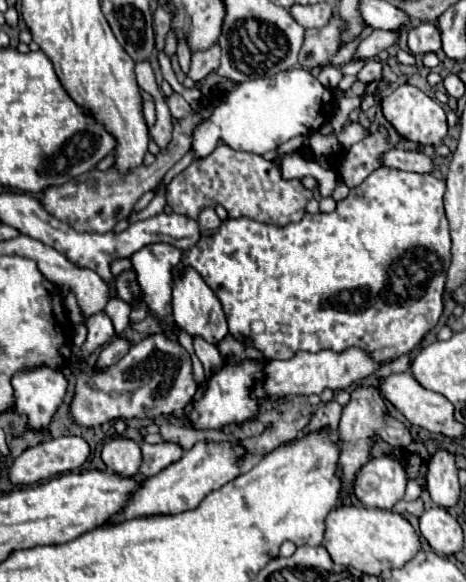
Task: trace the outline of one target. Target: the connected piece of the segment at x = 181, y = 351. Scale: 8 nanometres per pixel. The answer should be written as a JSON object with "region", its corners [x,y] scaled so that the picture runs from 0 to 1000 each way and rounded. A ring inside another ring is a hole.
{"region":[[[350,570],[307,581],[238,632],[178,636],[165,649],[152,715],[170,732],[217,732],[251,718],[341,718],[393,708],[393,698],[414,684],[423,656],[414,653],[410,612],[401,601]]]}

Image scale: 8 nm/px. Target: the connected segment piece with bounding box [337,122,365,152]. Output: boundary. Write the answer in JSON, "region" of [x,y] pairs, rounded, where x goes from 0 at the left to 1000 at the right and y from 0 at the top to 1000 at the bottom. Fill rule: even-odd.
{"region":[[[762,210],[762,213],[745,216],[745,220],[736,220],[723,230],[723,237],[727,237],[727,247],[732,247],[732,261],[745,261],[762,244],[770,244],[770,241],[783,237],[783,223],[775,220],[775,213]]]}

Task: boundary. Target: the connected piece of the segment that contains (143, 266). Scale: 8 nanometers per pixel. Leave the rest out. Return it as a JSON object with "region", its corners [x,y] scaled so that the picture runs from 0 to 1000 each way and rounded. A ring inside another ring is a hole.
{"region":[[[333,416],[307,423],[281,440],[294,488],[320,540],[341,546],[367,543],[367,495],[371,460],[384,454],[393,433],[367,419]]]}

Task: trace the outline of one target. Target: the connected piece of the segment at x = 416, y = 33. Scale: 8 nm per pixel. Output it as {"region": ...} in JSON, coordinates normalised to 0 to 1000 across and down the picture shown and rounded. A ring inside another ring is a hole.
{"region":[[[903,38],[878,55],[878,82],[891,96],[912,89],[938,89],[946,82],[946,62],[929,38]]]}

